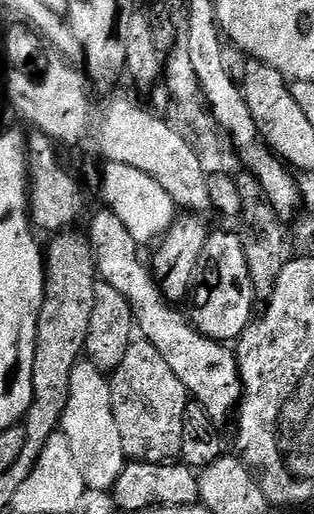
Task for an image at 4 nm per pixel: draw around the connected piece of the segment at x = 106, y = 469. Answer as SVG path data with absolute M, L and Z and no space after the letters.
M81 359L72 369L68 387L61 433L67 437L75 465L83 476L86 488L108 492L112 490L127 462L119 427L115 423L113 403L110 401L108 378L88 360Z

